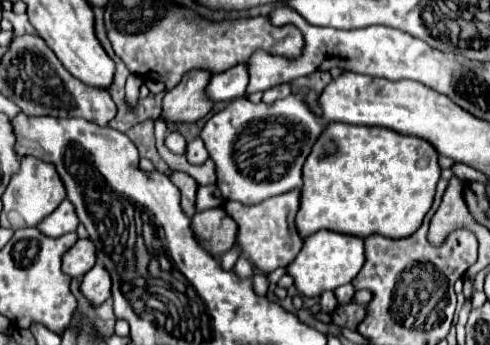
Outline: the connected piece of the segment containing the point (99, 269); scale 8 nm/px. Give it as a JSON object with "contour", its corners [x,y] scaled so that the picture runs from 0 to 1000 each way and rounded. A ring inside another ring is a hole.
{"contour":[[[198,762],[165,820],[165,849],[190,878],[206,884],[214,867],[227,861],[227,797],[214,786],[206,762]]]}

